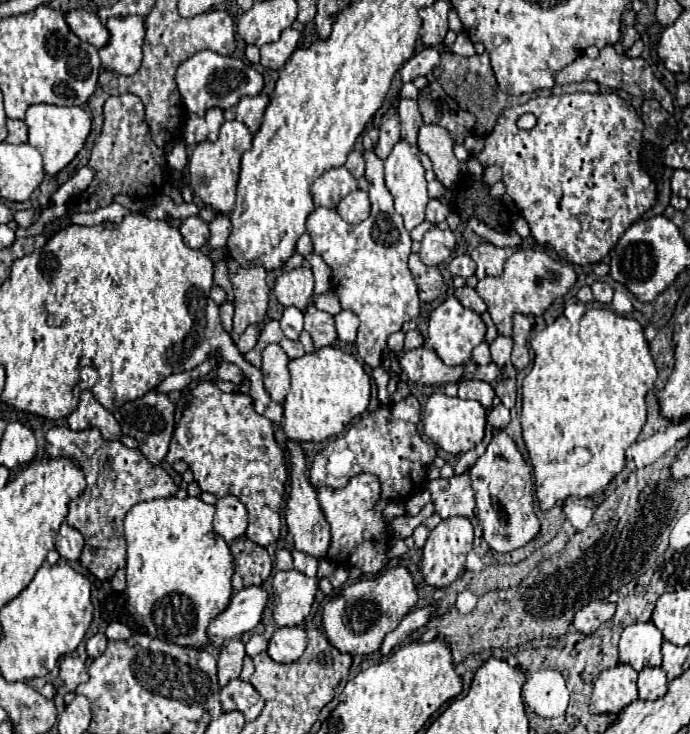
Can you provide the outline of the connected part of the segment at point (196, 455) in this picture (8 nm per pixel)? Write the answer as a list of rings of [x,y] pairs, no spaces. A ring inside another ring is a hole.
[[[199,383],[187,393],[187,401],[189,407],[181,413],[165,461],[187,461],[199,487],[219,499],[225,495],[239,497],[249,511],[245,535],[263,547],[275,543],[281,527],[279,513],[287,483],[287,467],[283,449],[273,435],[273,423],[257,415],[251,395],[225,393],[217,385]]]

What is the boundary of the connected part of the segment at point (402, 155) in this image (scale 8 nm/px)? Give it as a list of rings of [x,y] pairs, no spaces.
[[[405,139],[397,141],[397,145],[391,149],[389,157],[385,159],[385,181],[387,189],[395,199],[395,211],[403,215],[405,219],[405,229],[411,231],[425,219],[425,207],[427,207],[427,181],[425,181],[425,167],[419,161],[419,149],[417,143],[411,145]]]

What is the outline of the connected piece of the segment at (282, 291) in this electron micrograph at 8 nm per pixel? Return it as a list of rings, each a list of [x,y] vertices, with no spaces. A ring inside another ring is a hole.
[[[307,267],[283,271],[275,279],[275,297],[283,307],[293,305],[305,311],[311,293],[313,293],[313,273]]]

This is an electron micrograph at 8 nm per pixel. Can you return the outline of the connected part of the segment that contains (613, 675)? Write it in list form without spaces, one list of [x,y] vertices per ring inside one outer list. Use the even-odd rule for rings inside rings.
[[[619,663],[611,669],[605,669],[595,681],[589,711],[595,715],[619,713],[635,699],[637,699],[637,671],[631,665]]]

